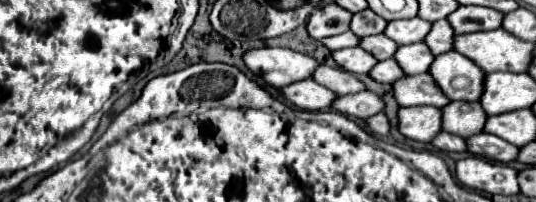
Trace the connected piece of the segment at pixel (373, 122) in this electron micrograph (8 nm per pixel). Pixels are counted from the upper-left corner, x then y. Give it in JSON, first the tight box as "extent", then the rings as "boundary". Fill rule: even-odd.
{"extent":[365,113,389,137],"boundary":[[[377,113],[377,115],[369,117],[365,123],[367,123],[367,127],[369,127],[375,135],[387,137],[387,133],[389,133],[389,121],[387,121],[385,113]]]}

